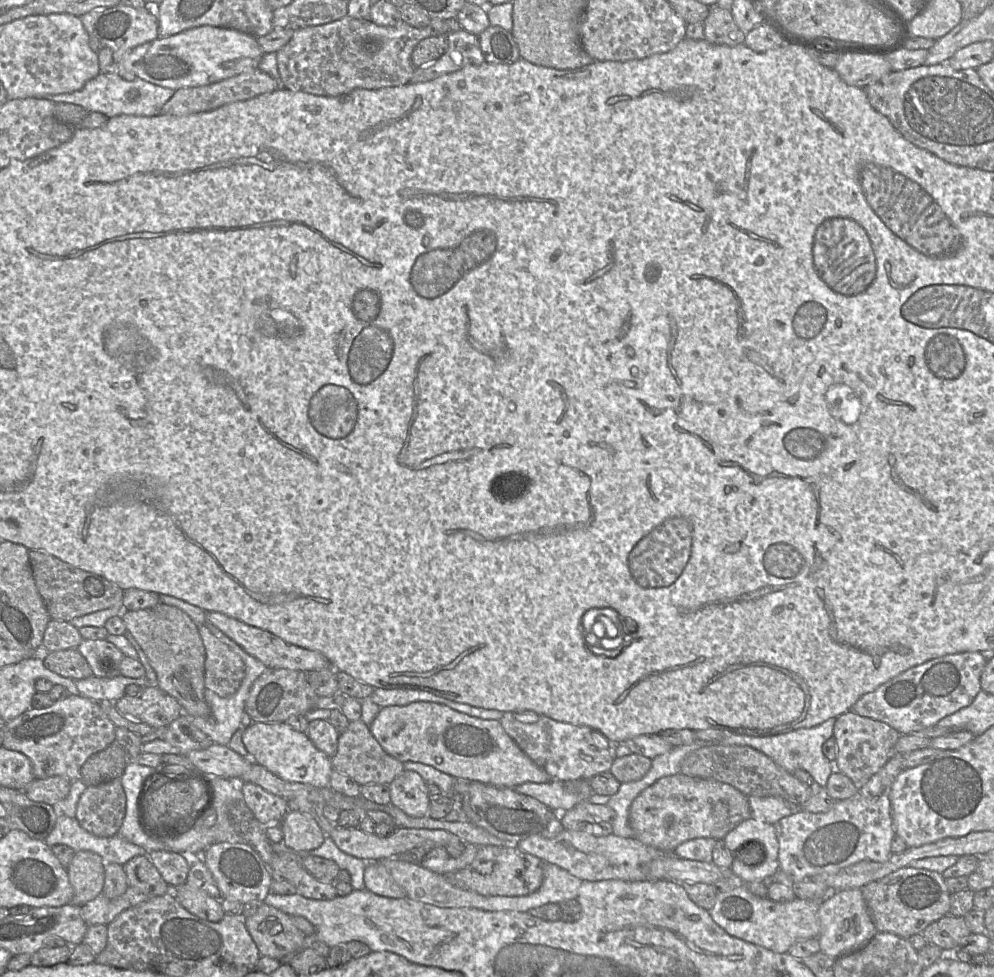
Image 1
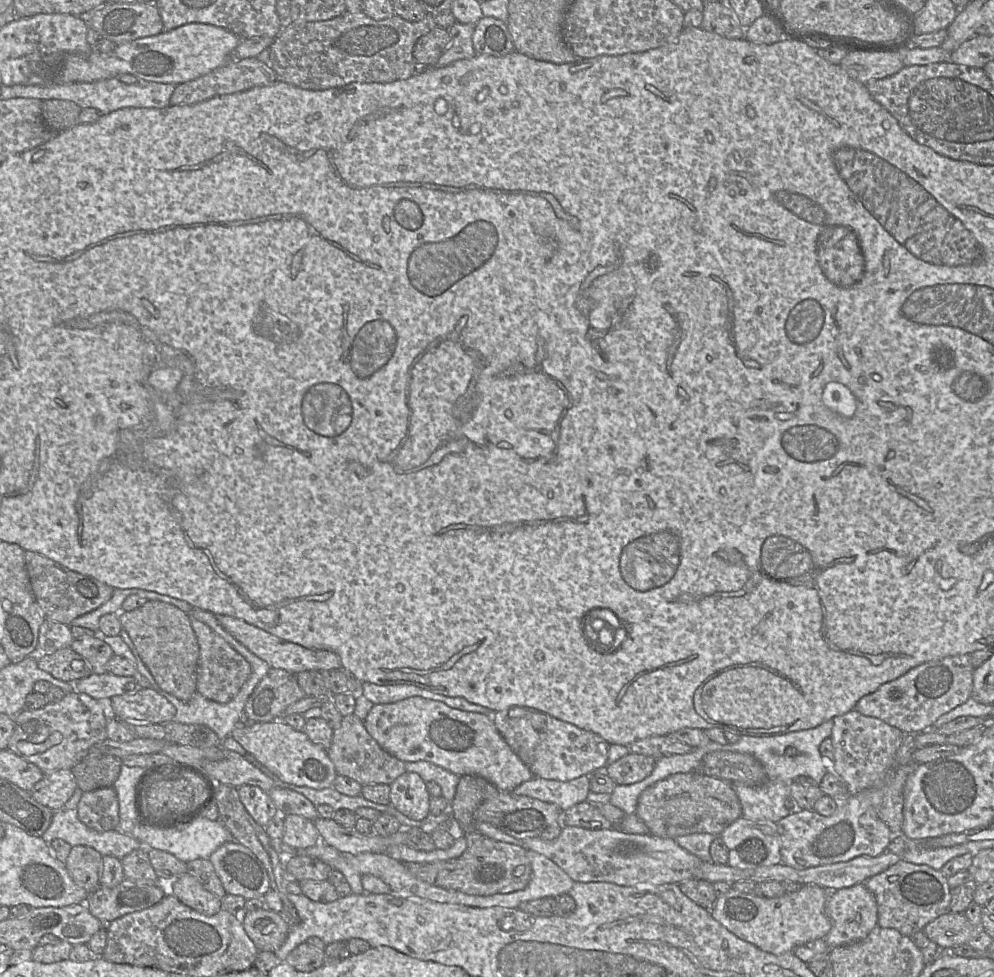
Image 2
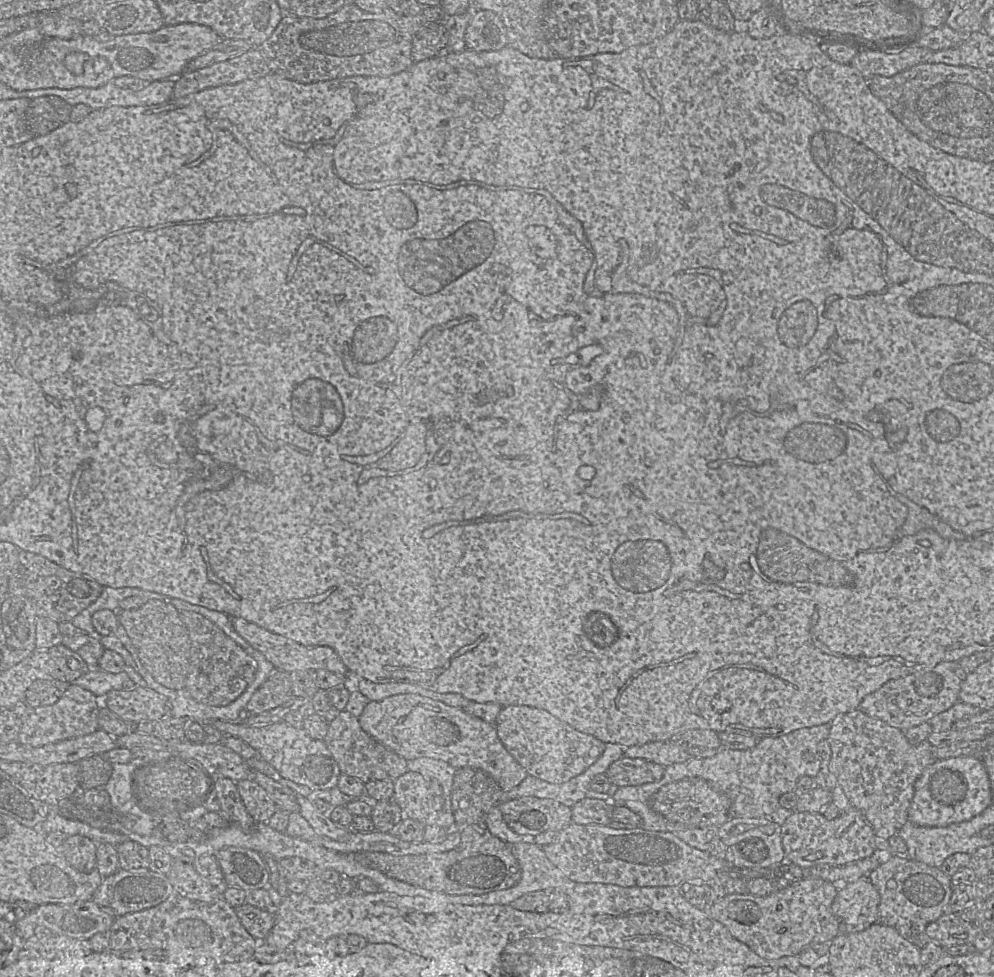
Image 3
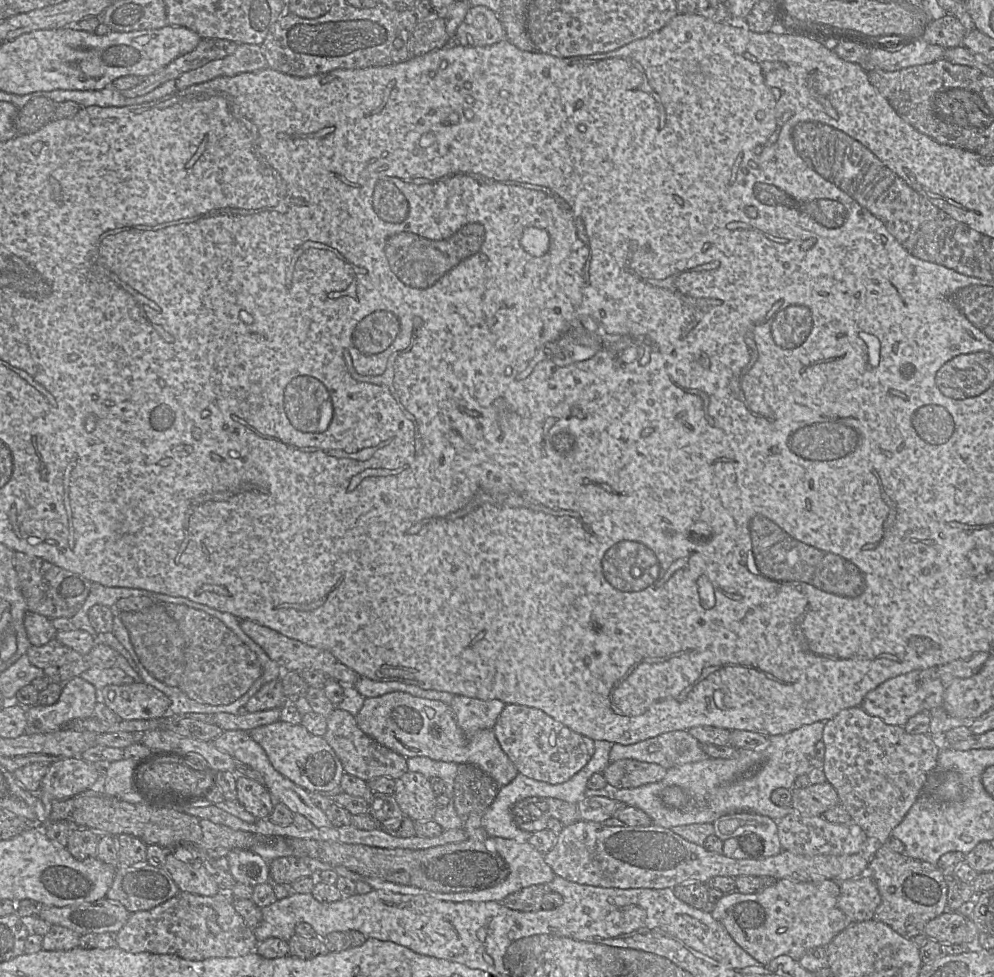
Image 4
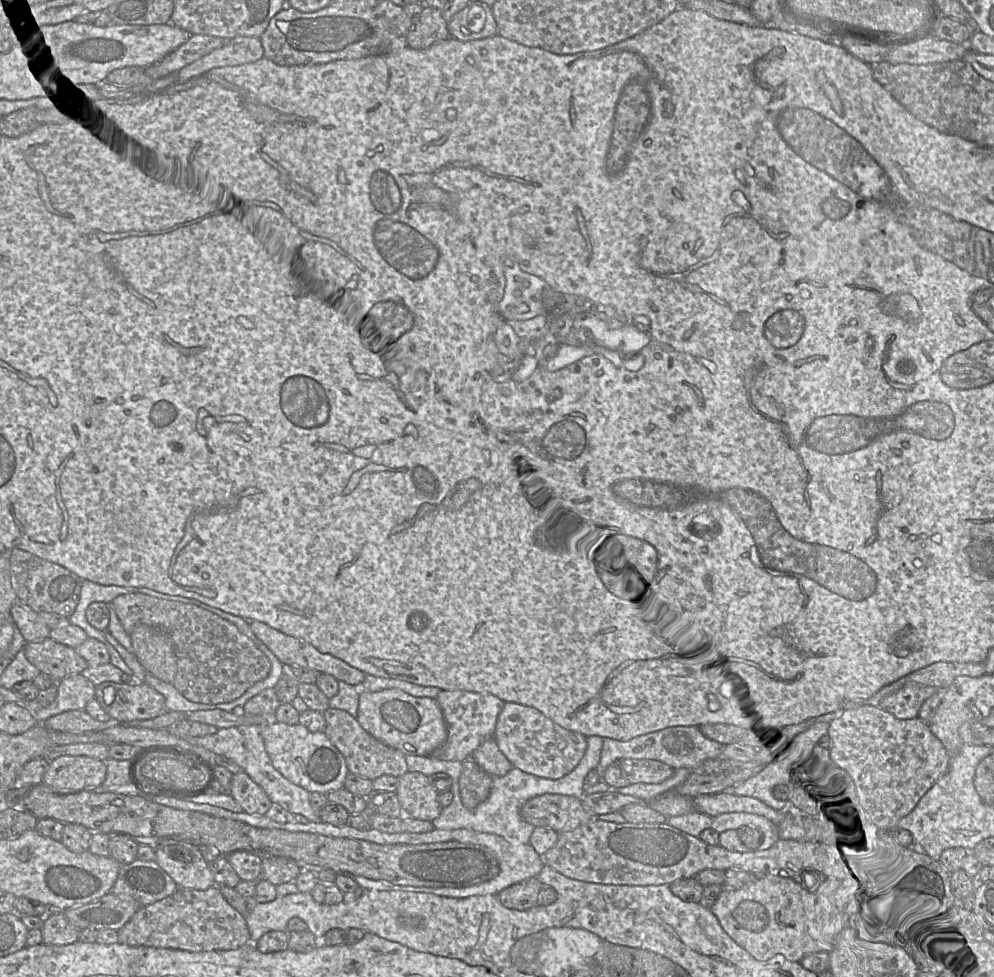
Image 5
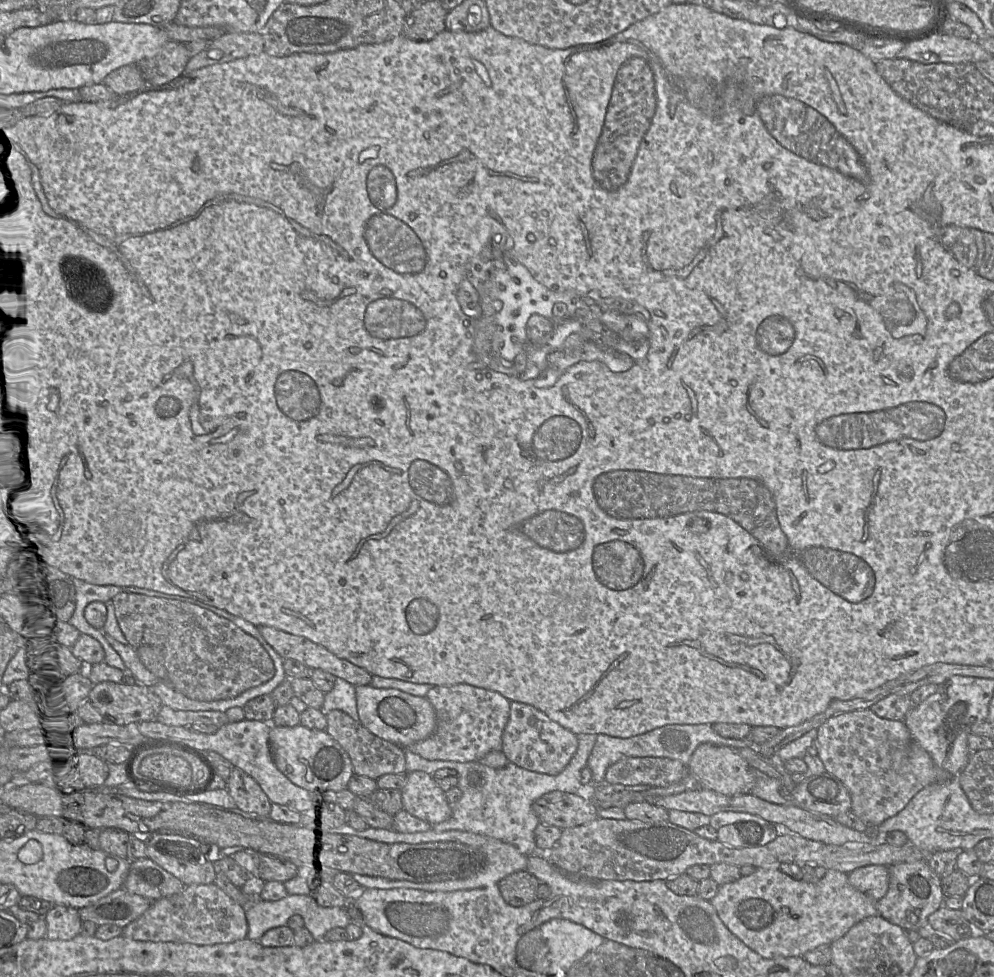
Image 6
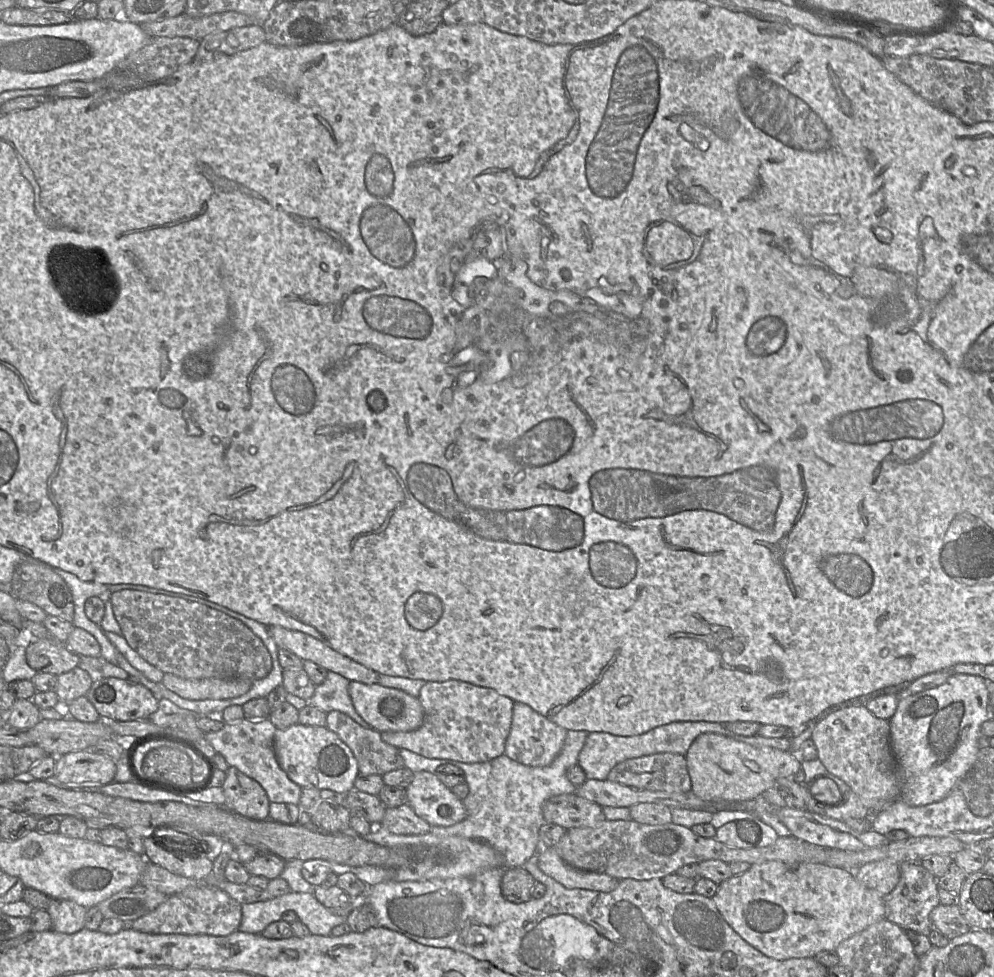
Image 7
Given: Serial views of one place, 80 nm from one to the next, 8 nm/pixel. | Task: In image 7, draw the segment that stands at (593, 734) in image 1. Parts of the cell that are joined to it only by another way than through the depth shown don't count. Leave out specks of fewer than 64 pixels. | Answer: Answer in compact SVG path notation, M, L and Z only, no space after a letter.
M514 702L511 729L506 739L504 755L527 766L548 766L560 753L566 734L567 730L565 728L548 720L529 705Z

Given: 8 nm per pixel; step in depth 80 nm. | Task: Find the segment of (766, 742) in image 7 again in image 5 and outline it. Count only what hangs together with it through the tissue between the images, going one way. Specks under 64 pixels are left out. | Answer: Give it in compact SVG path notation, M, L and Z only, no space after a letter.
M673 726L632 738L629 741L620 741L604 737L600 761L595 768L603 775L606 768L619 759L652 759L659 760L674 769L697 769L707 759L720 758L724 745L705 737L698 726Z

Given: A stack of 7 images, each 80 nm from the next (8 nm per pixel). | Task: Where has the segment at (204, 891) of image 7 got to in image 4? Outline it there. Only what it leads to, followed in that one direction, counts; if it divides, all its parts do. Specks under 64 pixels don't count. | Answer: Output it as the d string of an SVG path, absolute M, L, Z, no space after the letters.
M179 891L174 897L150 910L131 913L124 926L116 932L116 944L130 953L170 954L186 960L199 961L244 956L255 952L258 942L253 930L234 909L228 894L219 892L214 896L202 896Z

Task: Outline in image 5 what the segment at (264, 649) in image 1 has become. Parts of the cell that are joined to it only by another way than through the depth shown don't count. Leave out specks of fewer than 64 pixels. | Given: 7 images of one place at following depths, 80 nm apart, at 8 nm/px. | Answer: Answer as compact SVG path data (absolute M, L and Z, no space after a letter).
M258 620L247 621L249 622L249 626L255 636L268 647L268 649L280 660L282 664L300 666L302 668L315 670L319 673L330 674L338 681L344 681L350 685L357 686L358 688L360 688L363 683L366 674L363 671L352 667L342 659L329 653L323 653L307 641L285 634L278 629L269 626L265 622Z

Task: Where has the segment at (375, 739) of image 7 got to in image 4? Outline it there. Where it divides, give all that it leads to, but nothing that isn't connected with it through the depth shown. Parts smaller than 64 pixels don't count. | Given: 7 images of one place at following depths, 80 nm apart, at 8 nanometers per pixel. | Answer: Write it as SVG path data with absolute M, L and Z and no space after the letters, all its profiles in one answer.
M335 707L326 720L327 731L324 738L339 758L345 773L368 782L381 776L396 780L408 772L407 758L365 734L350 712Z

